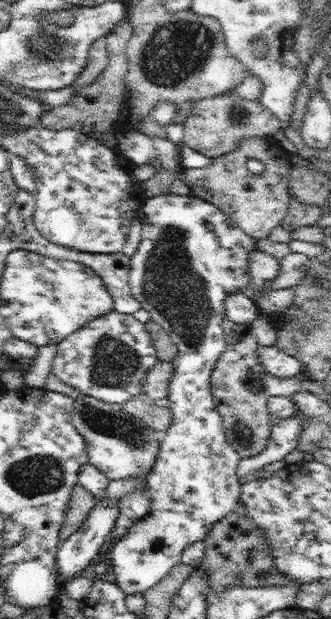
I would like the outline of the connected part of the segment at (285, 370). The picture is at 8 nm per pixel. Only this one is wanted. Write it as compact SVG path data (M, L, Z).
M276 344L272 346L257 347L257 356L266 371L274 377L296 377L304 375L304 365L295 357L277 349Z

